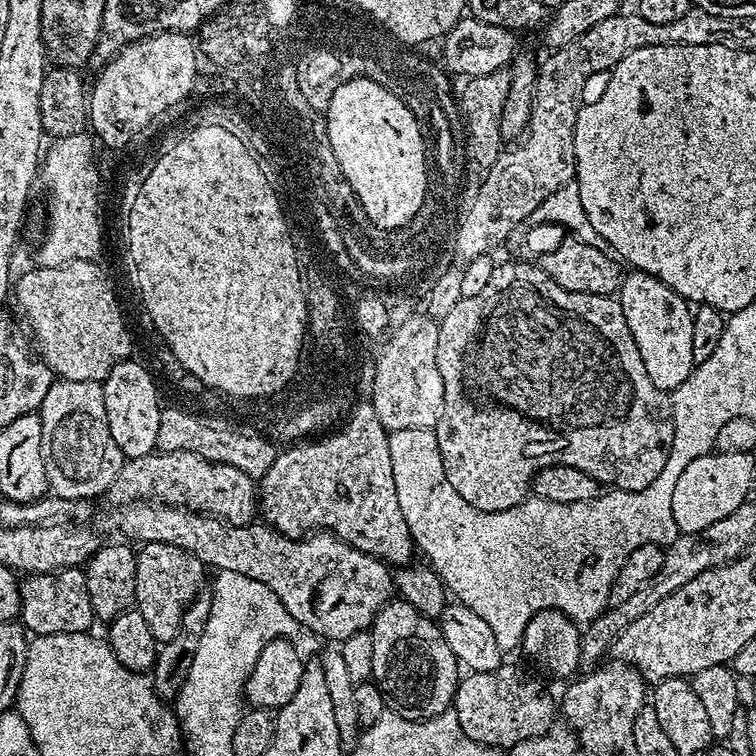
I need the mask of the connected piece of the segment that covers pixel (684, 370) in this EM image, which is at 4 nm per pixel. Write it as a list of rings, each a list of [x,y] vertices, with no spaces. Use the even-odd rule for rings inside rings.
[[[639,270],[629,273],[629,276],[627,273],[621,279],[618,289],[618,299],[622,306],[622,314],[626,318],[626,326],[630,326],[630,334],[634,334],[634,342],[638,346],[638,354],[642,354],[642,366],[646,366],[646,374],[650,374],[650,382],[671,394],[678,386],[682,386],[682,382],[686,382],[697,363],[694,358],[693,309],[689,301],[683,300],[677,292],[670,290],[670,286],[666,286],[657,276]]]

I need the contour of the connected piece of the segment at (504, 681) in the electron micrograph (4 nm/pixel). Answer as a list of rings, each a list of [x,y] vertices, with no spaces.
[[[500,668],[485,673],[468,672],[456,685],[454,711],[458,726],[470,738],[488,748],[507,750],[526,738],[540,736],[554,722],[548,699],[523,676]]]

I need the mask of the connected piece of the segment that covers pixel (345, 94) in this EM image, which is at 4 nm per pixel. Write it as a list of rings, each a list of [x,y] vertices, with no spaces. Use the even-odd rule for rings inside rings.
[[[357,78],[332,89],[324,122],[336,143],[344,173],[358,185],[360,200],[366,202],[368,216],[373,216],[376,224],[401,224],[412,204],[418,202],[425,181],[420,170],[424,155],[418,151],[423,143],[420,123],[412,111],[377,80]]]

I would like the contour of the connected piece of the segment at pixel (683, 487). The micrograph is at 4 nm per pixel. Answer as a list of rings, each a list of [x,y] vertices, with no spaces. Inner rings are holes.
[[[715,451],[696,458],[682,472],[674,486],[671,509],[681,533],[694,534],[718,521],[749,497],[754,476],[754,457],[750,452]]]

